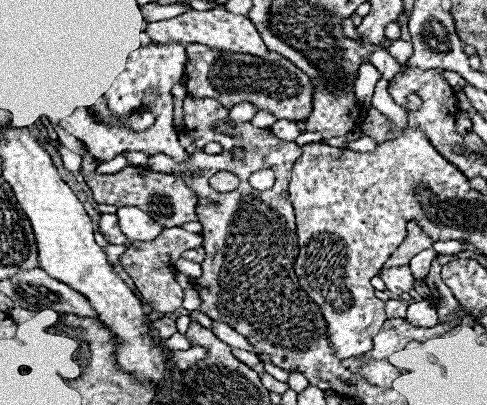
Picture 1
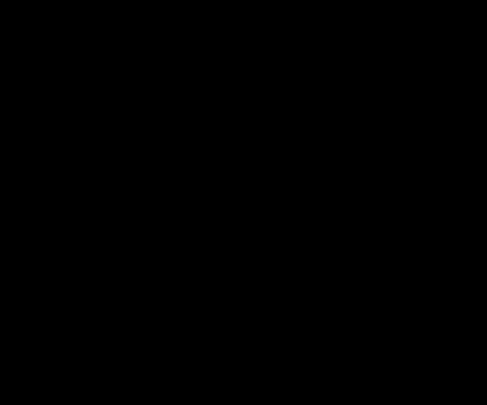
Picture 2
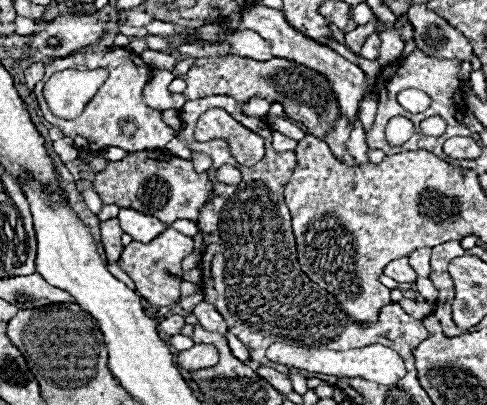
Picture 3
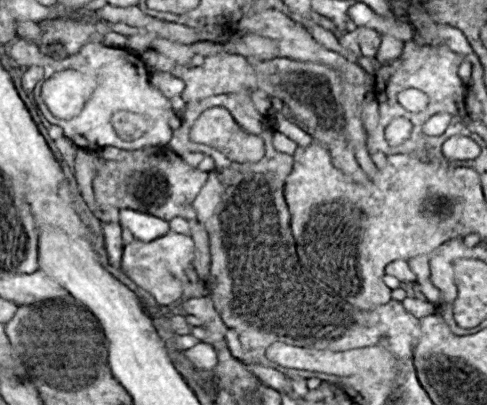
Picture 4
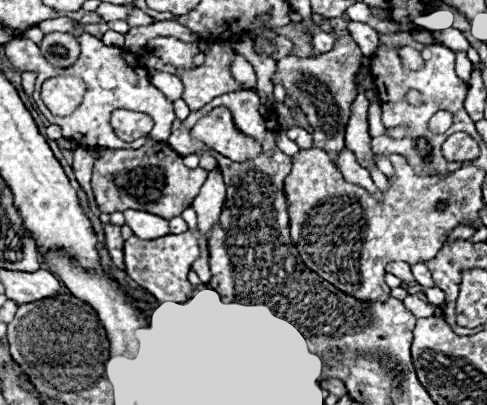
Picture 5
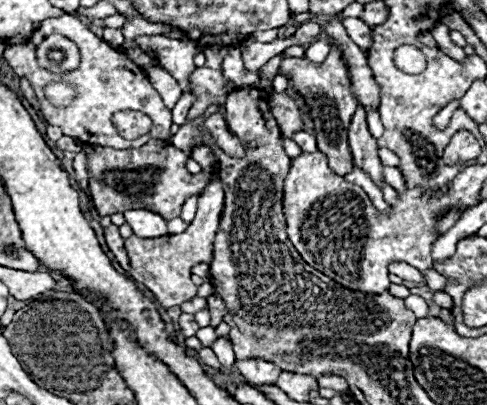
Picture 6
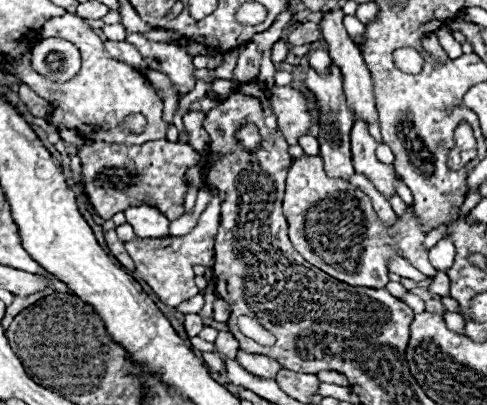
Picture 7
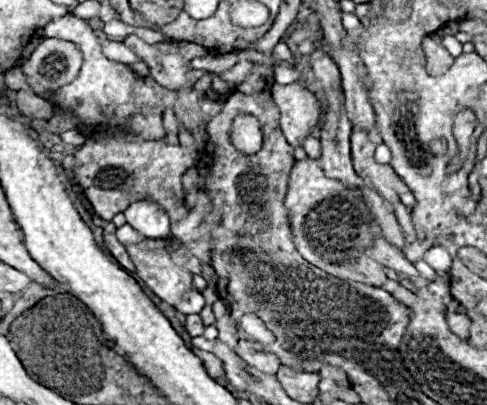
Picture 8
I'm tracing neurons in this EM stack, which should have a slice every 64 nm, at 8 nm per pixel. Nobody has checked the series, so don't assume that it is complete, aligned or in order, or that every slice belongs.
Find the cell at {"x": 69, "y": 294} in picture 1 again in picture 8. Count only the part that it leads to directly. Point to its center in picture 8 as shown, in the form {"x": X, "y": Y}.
{"x": 3, "y": 279}

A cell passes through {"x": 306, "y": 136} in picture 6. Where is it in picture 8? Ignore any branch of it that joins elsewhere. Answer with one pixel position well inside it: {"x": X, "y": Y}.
{"x": 313, "y": 147}

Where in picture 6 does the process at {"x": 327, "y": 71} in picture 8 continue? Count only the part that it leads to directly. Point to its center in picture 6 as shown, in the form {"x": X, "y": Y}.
{"x": 319, "y": 49}

